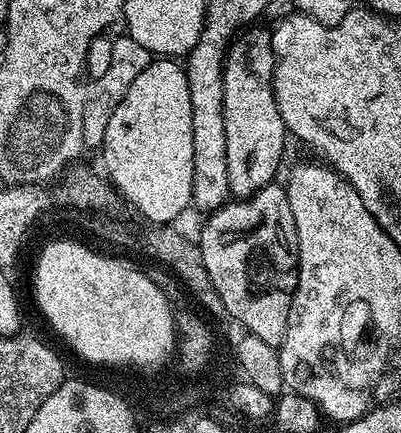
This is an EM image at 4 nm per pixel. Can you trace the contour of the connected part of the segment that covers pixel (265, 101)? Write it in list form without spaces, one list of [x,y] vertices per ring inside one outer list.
[[[258,25],[243,30],[231,42],[226,53],[224,81],[224,137],[228,137],[228,185],[235,200],[246,199],[269,183],[275,182],[278,166],[282,163],[282,150],[286,147],[288,132],[286,122],[274,96],[274,65],[276,56],[271,32],[261,31]]]

